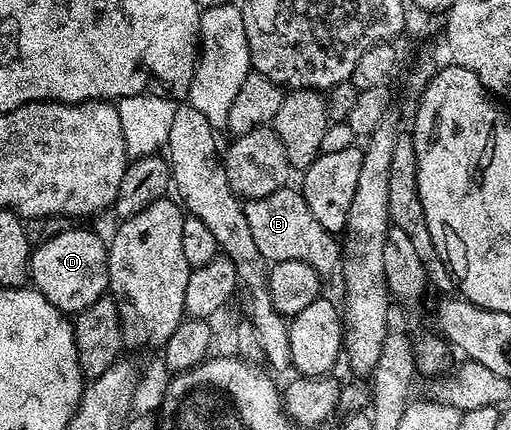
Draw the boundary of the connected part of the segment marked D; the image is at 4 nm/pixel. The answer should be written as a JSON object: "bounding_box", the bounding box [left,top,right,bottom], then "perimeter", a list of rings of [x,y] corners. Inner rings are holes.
{"bounding_box":[29,225,108,313],"perimeter":[[[76,225],[73,231],[61,229],[56,236],[37,242],[29,261],[30,283],[35,290],[50,301],[50,305],[65,313],[79,313],[94,305],[94,301],[105,298],[108,286],[108,243],[100,240],[92,231],[83,231]]]}

